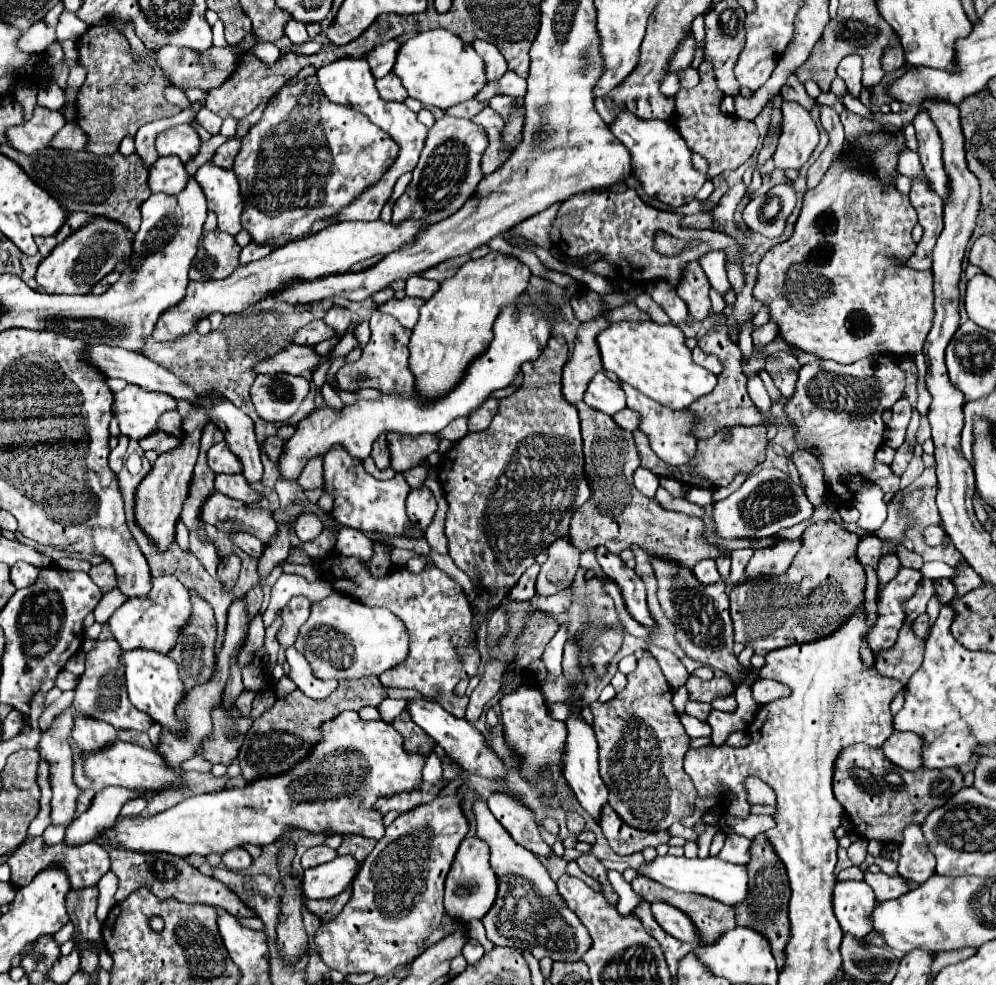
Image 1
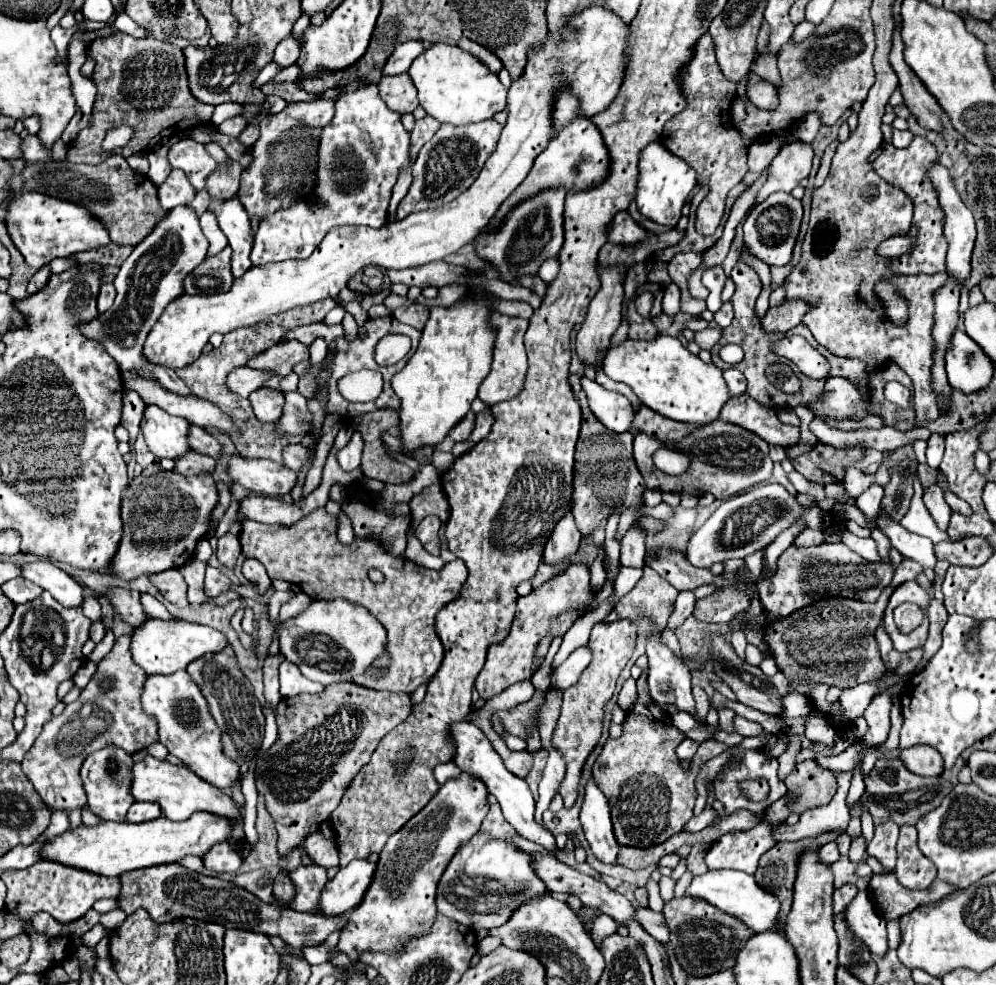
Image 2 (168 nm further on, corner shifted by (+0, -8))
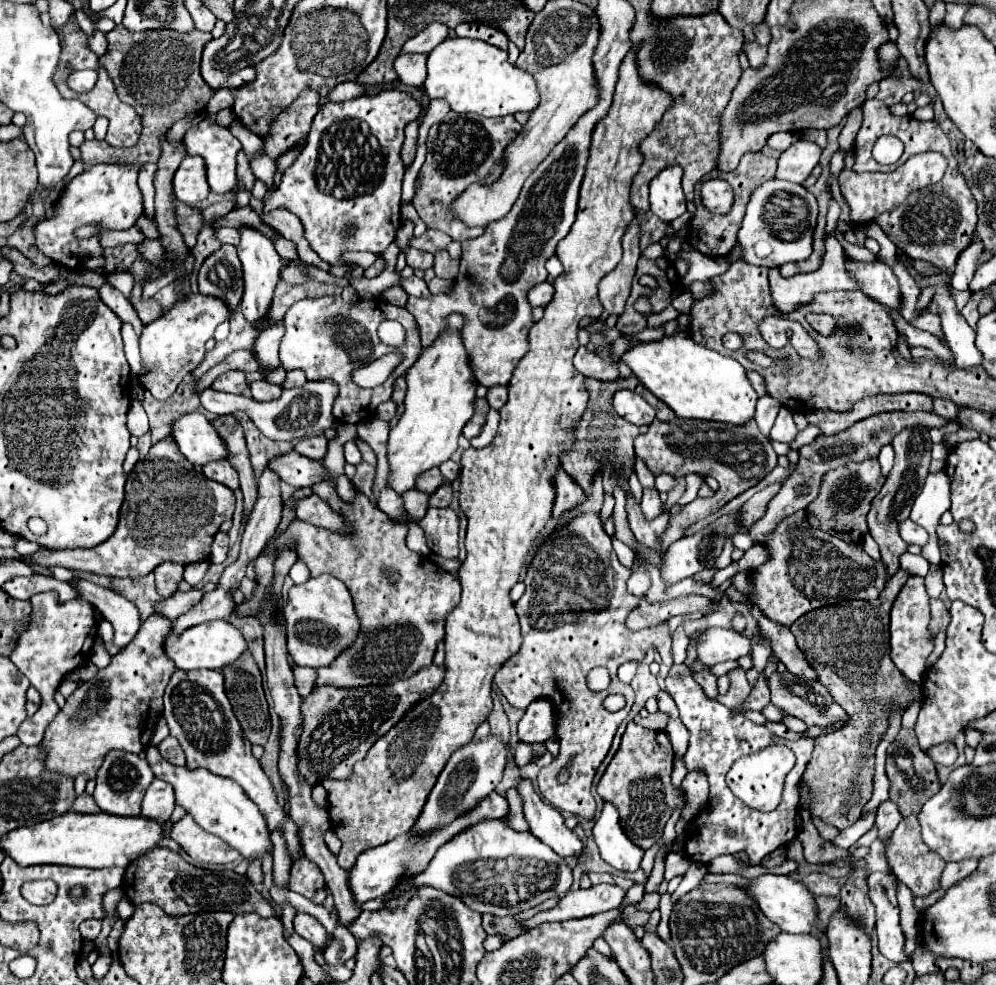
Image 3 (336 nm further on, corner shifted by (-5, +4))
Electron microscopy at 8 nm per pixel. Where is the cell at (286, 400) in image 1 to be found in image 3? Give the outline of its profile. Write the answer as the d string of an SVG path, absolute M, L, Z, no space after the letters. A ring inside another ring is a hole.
M265 379L255 381L249 387L251 387L251 395L253 395L255 401L271 401L271 399L279 397L279 393L283 391L279 385L273 385L273 383L265 381Z

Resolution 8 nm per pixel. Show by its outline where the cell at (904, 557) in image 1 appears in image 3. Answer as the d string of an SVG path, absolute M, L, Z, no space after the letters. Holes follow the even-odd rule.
M931 565L929 575L925 577L925 587L927 587L927 595L931 599L937 599L943 591L943 581L941 581L941 569L939 565Z

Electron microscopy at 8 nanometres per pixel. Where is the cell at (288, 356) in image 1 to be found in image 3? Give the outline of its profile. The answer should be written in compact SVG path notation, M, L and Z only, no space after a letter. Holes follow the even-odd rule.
M227 371L223 375L219 375L211 389L223 391L223 393L233 393L233 395L241 395L247 389L247 381L245 381L245 373L239 371Z

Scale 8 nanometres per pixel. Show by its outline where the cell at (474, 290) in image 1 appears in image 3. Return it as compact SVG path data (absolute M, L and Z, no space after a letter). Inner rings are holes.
M453 315L449 319L449 331L439 335L435 347L423 349L419 361L405 375L409 385L405 411L397 425L389 431L387 441L387 485L399 495L415 489L415 481L421 473L439 467L441 463L451 459L451 455L457 451L461 429L473 415L477 381L471 375L471 367L467 365L467 353L459 337L459 325L463 325L463 317Z

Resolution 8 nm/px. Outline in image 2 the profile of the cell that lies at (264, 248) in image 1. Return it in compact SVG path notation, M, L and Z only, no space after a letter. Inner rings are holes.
M352 81L338 87L340 95L336 97L336 115L330 125L326 125L320 137L320 165L318 165L318 185L312 193L316 203L324 203L326 207L318 207L310 211L308 201L300 199L290 209L278 211L264 221L260 221L260 229L254 237L254 247L250 253L252 265L264 265L272 261L284 259L304 259L308 257L320 239L332 229L342 225L366 225L366 227L382 227L386 223L386 209L390 203L392 187L402 169L412 165L410 159L410 133L400 123L400 113L390 111L388 105L380 99L378 89L370 81Z

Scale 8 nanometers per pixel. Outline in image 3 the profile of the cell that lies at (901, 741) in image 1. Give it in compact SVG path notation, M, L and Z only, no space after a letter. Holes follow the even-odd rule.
M943 743L943 745L937 745L937 749L931 749L931 753L927 755L939 765L953 765L957 759L957 749L953 743Z

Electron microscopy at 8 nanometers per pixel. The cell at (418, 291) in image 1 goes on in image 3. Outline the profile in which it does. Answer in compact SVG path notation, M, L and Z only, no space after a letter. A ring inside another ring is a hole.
M433 277L429 283L427 283L427 287L429 287L429 291L431 291L431 295L439 295L439 293L447 293L447 291L451 291L451 281L445 281L445 279L439 279L439 277Z

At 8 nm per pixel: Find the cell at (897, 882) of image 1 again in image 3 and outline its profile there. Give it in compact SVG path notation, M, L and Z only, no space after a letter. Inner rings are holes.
M967 859L967 861L959 861L959 863L947 863L943 877L941 877L941 887L949 889L951 885L955 885L957 881L965 879L967 875L971 875L979 865L979 859Z

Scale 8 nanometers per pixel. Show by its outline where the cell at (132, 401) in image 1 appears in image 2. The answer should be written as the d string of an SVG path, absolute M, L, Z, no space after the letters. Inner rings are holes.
M146 405L140 429L144 433L148 449L158 457L174 459L190 451L186 441L188 421L182 417L174 417L156 405Z

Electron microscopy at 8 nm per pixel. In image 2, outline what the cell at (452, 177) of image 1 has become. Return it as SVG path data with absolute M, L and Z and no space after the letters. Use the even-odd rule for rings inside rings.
M486 119L462 127L442 125L436 131L436 135L420 149L418 159L412 165L414 183L408 195L398 205L398 219L422 209L434 209L438 205L446 205L454 197L458 197L458 193L466 191L482 171L486 157L490 157L490 153L496 149L500 131L502 125L496 123L494 119Z

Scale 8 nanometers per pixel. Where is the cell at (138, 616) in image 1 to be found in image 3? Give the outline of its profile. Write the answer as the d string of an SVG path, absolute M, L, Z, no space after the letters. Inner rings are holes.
M219 619L219 621L207 621L203 625L191 627L187 629L183 635L175 637L173 633L167 637L167 655L175 661L175 665L183 671L191 671L191 669L223 669L225 665L235 663L245 651L247 651L247 643L243 639L243 635L239 633L239 629L235 629L231 623Z

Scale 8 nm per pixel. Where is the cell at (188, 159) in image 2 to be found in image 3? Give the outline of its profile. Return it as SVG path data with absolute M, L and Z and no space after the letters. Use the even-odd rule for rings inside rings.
M203 119L201 123L197 123L195 127L191 127L185 133L183 143L185 143L189 155L199 155L199 157L205 159L205 163L207 163L207 179L209 179L209 185L211 185L213 193L227 195L227 193L233 193L237 189L235 169L237 169L237 153L241 151L241 143L231 135L229 129L219 127L209 119Z

